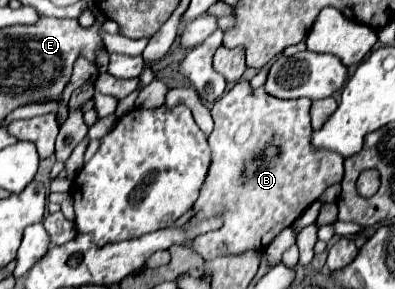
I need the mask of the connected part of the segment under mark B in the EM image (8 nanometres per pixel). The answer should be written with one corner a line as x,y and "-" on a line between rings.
248,81
236,83
212,105
214,131
208,137
208,143
212,147
212,165
200,197
194,205
198,213
196,217
192,217
192,221
200,221
206,215
222,215
224,227
200,235
190,243
190,247
194,247
194,251
200,253
206,261
212,261
220,255
244,253
248,249
264,251
282,229
290,227
324,193
324,189
342,181
344,157
334,151
314,151
314,145
310,143
310,107
310,99
282,101
266,95
264,89
250,89

